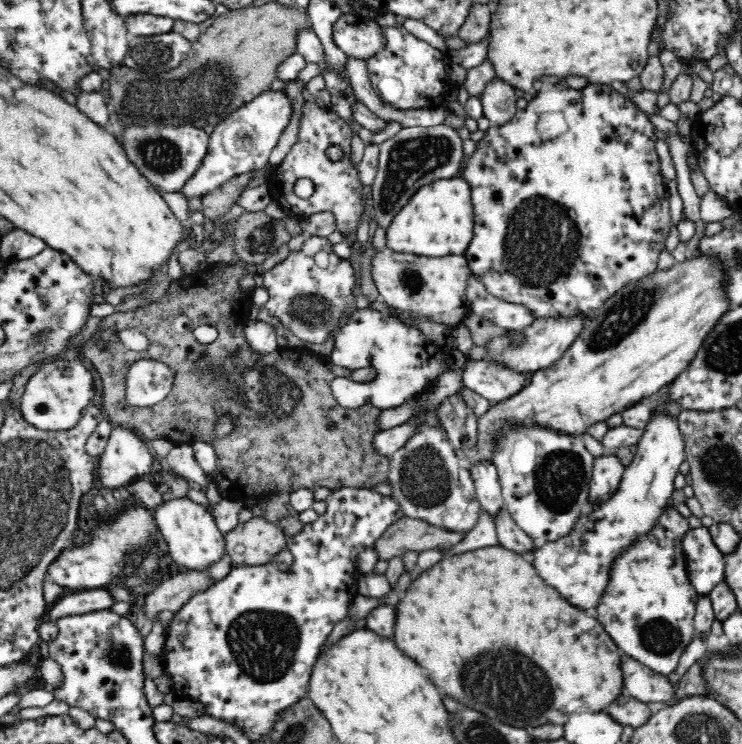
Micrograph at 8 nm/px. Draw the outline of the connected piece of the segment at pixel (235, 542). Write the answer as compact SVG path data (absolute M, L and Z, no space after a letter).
M253 516L246 522L238 523L226 534L226 549L232 563L237 567L269 564L273 555L287 545L288 538L282 532L282 528L273 521L263 516Z

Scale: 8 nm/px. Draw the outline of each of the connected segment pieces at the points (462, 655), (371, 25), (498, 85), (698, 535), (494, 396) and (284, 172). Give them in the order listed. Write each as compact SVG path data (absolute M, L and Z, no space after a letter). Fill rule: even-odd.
M498 544L497 546L476 548L462 554L454 554L436 562L422 574L418 574L410 586L405 590L404 598L394 606L394 640L398 644L398 650L416 660L422 668L426 668L432 674L432 680L440 686L442 692L448 696L454 696L457 702L462 702L462 706L478 711L494 720L501 721L507 725L514 725L518 728L533 728L554 722L563 725L572 712L582 710L588 713L597 713L606 708L610 702L622 691L622 670L620 669L620 649L612 642L611 636L606 632L599 619L588 616L584 610L580 610L570 605L559 596L559 592L554 592L554 587L548 586L538 570L534 567L532 558L528 558L515 551L506 549Z
M357 14L341 15L337 20L333 39L350 58L367 62L386 48L387 38L374 18Z
M492 80L486 86L483 94L479 97L483 110L482 115L486 117L491 127L500 127L508 123L519 111L517 106L516 90L502 80Z
M703 525L699 528L689 528L686 531L686 535L682 538L681 548L687 577L691 586L694 587L696 594L700 598L709 597L712 589L724 580L725 555L718 551L709 533L709 528Z
M466 359L460 370L461 385L497 402L518 392L531 374L518 375L508 368L494 368L484 360Z
M308 101L303 110L304 120L302 120L302 132L300 132L300 141L293 146L293 149L284 157L284 160L271 171L272 181L277 184L276 196L271 196L287 212L287 216L292 219L303 221L309 218L311 214L321 212L330 212L334 215L336 221L336 230L344 236L346 242L357 247L356 232L362 224L362 216L366 214L366 205L370 205L370 185L364 184L359 175L359 164L356 166L352 160L352 142L353 131L351 126L340 120L333 110L319 108L316 103ZM331 145L341 145L344 156L339 161L331 161L326 157L326 149ZM308 178L314 183L314 194L310 198L300 198L294 192L294 186L298 180Z

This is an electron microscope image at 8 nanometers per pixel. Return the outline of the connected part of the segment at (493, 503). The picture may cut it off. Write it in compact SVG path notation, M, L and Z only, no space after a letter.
M478 463L470 469L475 482L475 495L481 504L482 512L495 520L505 508L501 491L500 475L494 464Z

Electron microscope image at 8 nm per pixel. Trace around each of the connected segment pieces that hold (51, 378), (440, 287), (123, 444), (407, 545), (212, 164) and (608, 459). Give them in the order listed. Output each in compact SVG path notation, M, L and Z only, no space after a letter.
M56 358L28 379L18 412L26 422L45 432L69 431L78 426L89 406L98 406L98 400L96 378L80 358Z
M385 246L373 258L371 274L381 300L398 310L421 314L432 322L447 324L453 329L464 324L471 315L467 288L473 274L464 255L432 258L400 254Z
M114 427L109 443L104 452L100 454L100 460L97 460L96 478L100 480L100 484L104 488L118 490L122 486L128 486L128 484L140 480L138 479L140 476L150 474L152 464L154 464L154 456L148 451L148 445L140 439L136 431L130 428Z
M404 516L382 532L370 551L375 553L377 562L389 562L408 551L428 551L439 545L460 543L464 536L465 533L448 532L425 520Z
M263 92L252 102L233 110L215 126L209 136L208 152L202 158L196 172L190 176L182 188L174 193L180 193L187 201L200 198L204 200L210 192L222 188L221 186L235 176L261 171L269 165L269 156L277 145L281 131L288 125L290 119L289 101L282 92Z
M612 453L594 459L588 504L600 506L612 496L620 482L624 467L620 459Z

